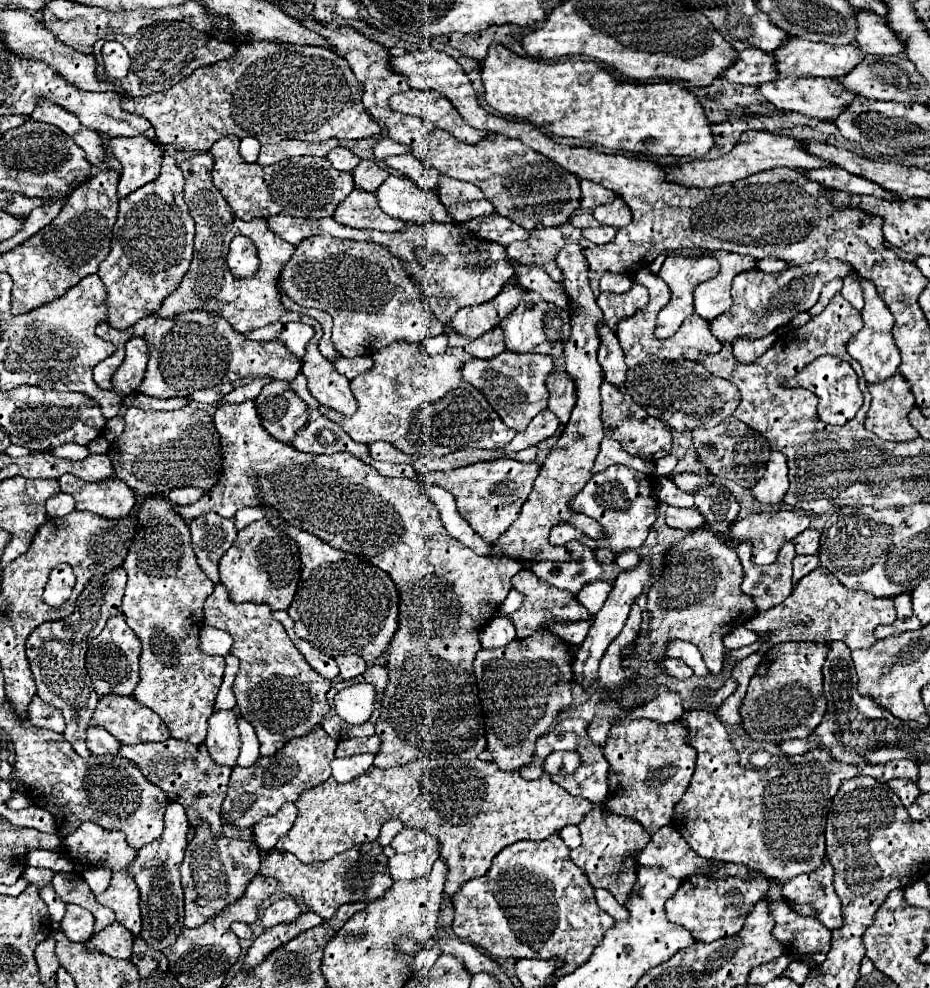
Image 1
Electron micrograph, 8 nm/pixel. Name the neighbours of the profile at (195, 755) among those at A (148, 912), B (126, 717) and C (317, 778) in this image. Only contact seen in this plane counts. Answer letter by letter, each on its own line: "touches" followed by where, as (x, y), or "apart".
A: touches (184, 810)
B: touches (145, 742)
C: touches (226, 792)

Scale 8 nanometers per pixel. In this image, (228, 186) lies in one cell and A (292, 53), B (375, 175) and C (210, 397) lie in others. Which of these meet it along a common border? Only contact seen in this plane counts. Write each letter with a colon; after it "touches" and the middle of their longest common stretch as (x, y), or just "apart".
A: touches (224, 137)
B: touches (353, 180)
C: apart

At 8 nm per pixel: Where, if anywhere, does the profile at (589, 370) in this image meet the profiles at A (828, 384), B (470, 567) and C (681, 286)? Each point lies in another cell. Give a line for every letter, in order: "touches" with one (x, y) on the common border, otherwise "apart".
A: apart
B: touches (509, 557)
C: apart

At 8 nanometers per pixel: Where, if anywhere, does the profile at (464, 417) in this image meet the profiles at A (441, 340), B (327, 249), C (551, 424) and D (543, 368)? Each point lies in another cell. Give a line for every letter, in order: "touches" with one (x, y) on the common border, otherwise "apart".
A: touches (430, 353)
B: touches (394, 341)
C: touches (510, 441)
D: touches (486, 400)

